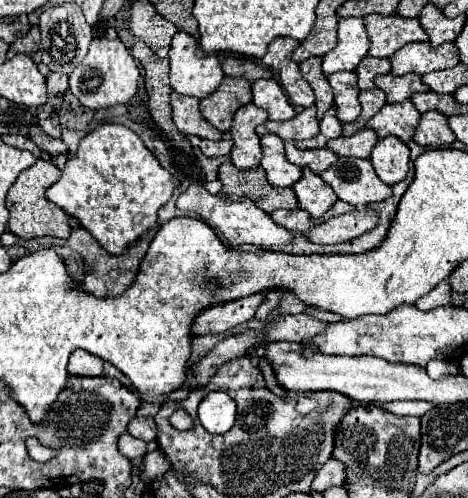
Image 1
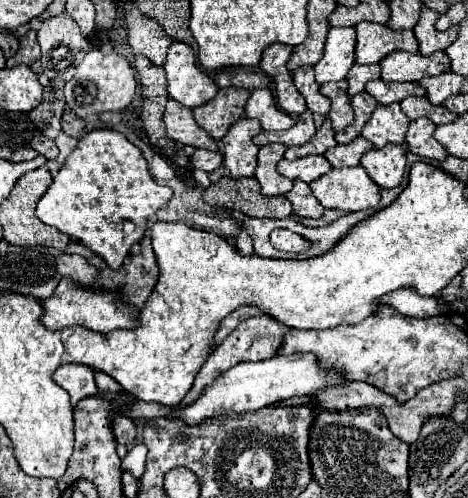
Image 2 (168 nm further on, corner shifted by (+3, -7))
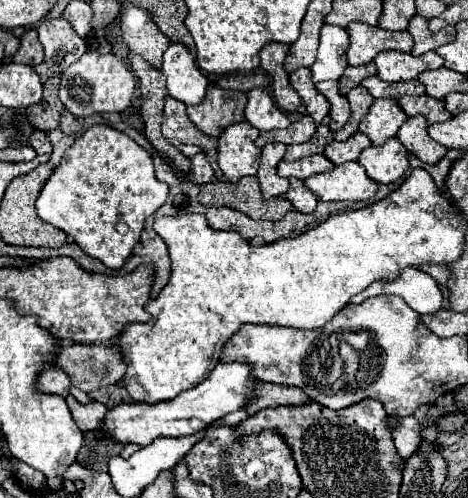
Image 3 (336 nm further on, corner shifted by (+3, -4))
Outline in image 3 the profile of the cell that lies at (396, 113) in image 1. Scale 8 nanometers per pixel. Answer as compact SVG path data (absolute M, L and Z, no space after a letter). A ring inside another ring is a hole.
M374 99L368 115L360 123L360 131L370 137L372 145L384 145L386 139L396 137L406 119L406 113L394 99Z

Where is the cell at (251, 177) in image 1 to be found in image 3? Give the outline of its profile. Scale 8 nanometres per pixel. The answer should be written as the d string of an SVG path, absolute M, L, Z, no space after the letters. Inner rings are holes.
M244 177L236 183L212 181L200 185L200 203L206 207L232 207L250 219L270 221L278 221L288 211L292 211L292 205L284 195L264 199L256 177Z

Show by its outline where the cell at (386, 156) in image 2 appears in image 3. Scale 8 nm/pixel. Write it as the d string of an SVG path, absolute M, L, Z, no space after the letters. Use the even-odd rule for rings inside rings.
M394 137L388 139L382 147L370 145L360 153L358 161L376 183L394 183L408 169L408 151Z

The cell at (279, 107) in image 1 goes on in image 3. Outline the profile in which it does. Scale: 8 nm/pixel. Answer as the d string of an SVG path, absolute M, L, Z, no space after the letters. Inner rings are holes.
M252 89L248 93L246 121L260 131L286 129L290 125L290 119L276 107L272 97L264 89Z

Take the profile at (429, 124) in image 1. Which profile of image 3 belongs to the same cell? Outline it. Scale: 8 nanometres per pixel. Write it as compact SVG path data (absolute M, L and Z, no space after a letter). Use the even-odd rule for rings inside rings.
M408 117L408 121L400 127L396 137L418 159L422 159L428 165L436 165L446 155L446 149L434 139L430 139L426 129L428 129L426 117Z

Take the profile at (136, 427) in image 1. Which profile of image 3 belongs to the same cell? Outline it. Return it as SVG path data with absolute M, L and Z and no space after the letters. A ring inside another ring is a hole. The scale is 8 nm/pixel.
M72 395L66 397L68 401L68 407L74 415L74 421L78 423L78 427L82 431L86 429L100 429L104 425L104 419L106 419L106 413L110 411L110 407L106 407L104 403L90 403L90 405L80 405Z

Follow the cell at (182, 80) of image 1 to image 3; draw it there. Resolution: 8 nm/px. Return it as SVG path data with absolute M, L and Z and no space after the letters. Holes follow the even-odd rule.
M170 43L170 47L164 53L162 73L166 75L168 93L174 99L186 105L202 103L208 79L204 77L202 69L196 65L194 55L182 43Z

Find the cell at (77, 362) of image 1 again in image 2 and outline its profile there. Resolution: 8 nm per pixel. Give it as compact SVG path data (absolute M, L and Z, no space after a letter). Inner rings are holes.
M62 364L52 374L52 378L58 386L62 386L70 394L72 406L76 406L82 398L94 396L98 392L92 368L86 368L82 364Z

